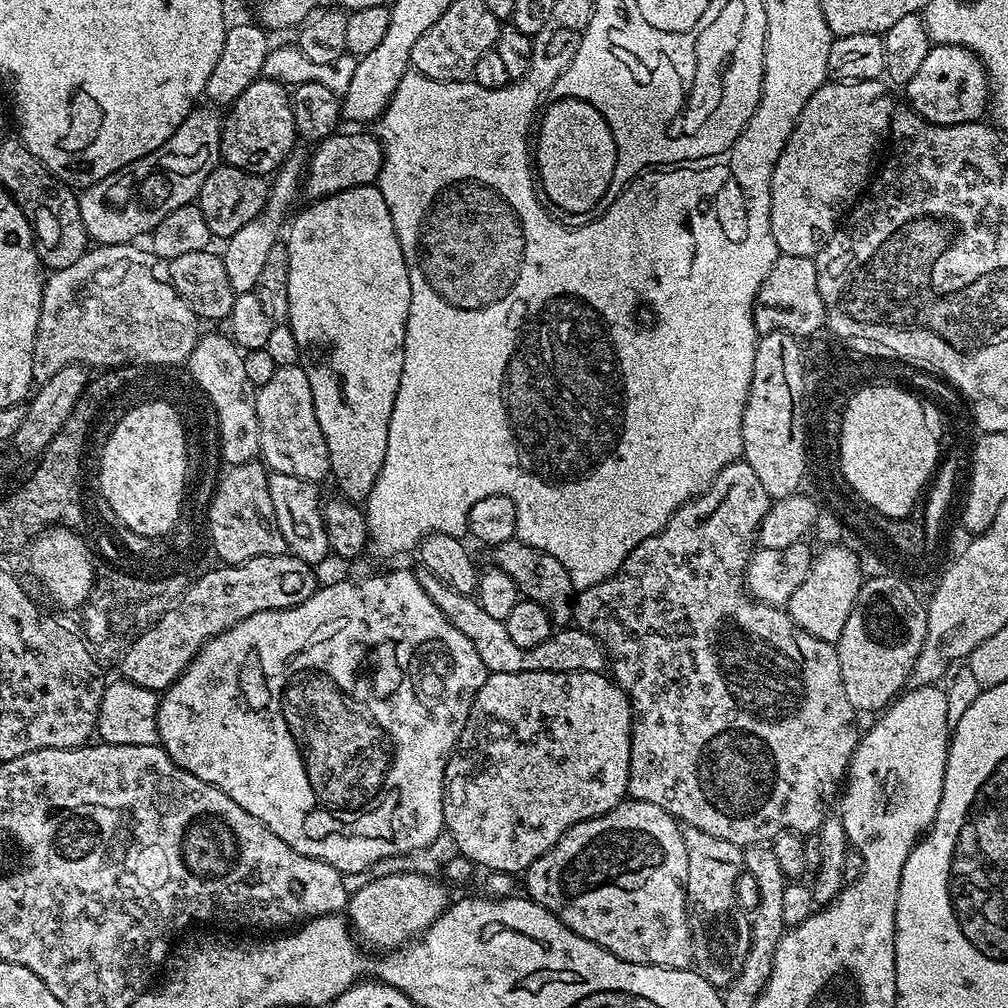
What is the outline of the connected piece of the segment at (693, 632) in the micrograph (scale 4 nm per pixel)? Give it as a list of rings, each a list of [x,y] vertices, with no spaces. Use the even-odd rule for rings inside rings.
[[[744,459],[727,464],[713,478],[709,488],[705,488],[696,499],[686,501],[669,518],[661,532],[638,542],[638,546],[630,550],[613,576],[589,588],[579,589],[572,605],[575,627],[590,633],[604,648],[610,661],[611,679],[615,680],[616,685],[632,702],[628,796],[633,800],[654,802],[654,806],[662,806],[662,810],[669,812],[681,825],[706,830],[706,834],[714,834],[714,838],[723,838],[726,842],[741,846],[767,845],[783,832],[815,833],[829,815],[828,803],[837,799],[838,789],[852,760],[852,752],[860,743],[862,735],[861,729],[856,729],[858,713],[850,706],[850,698],[846,698],[846,686],[842,686],[842,666],[838,666],[835,644],[814,638],[799,628],[783,607],[763,604],[748,594],[744,574],[748,571],[748,560],[757,547],[756,531],[768,513],[769,503],[770,498],[762,487],[758,474],[754,474],[753,468]]]

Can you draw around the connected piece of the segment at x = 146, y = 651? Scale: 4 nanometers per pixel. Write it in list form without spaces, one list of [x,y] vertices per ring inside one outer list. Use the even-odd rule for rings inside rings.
[[[291,554],[259,556],[258,558],[250,558],[241,564],[213,569],[204,577],[198,577],[186,591],[182,602],[174,605],[160,622],[146,629],[141,636],[137,636],[130,647],[124,649],[118,660],[120,663],[119,675],[138,686],[146,686],[146,690],[157,694],[163,693],[165,688],[170,687],[187,670],[190,662],[208,641],[213,640],[218,634],[230,630],[230,626],[242,622],[242,618],[250,618],[250,614],[258,614],[266,610],[293,608],[306,602],[306,598],[313,596],[318,587],[316,572],[317,569],[313,565],[302,562],[302,558]]]

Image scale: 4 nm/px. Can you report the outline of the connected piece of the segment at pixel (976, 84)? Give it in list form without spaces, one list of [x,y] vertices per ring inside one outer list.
[[[937,44],[926,54],[922,66],[906,85],[907,103],[931,124],[970,124],[985,115],[990,104],[988,72],[969,48],[957,44]]]

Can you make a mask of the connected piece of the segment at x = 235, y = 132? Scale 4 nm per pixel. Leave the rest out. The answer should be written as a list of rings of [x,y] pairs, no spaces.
[[[279,79],[255,80],[253,84],[246,86],[246,90],[242,90],[237,100],[232,101],[227,112],[220,133],[223,163],[233,164],[247,172],[272,174],[297,147],[292,97],[289,89]]]

